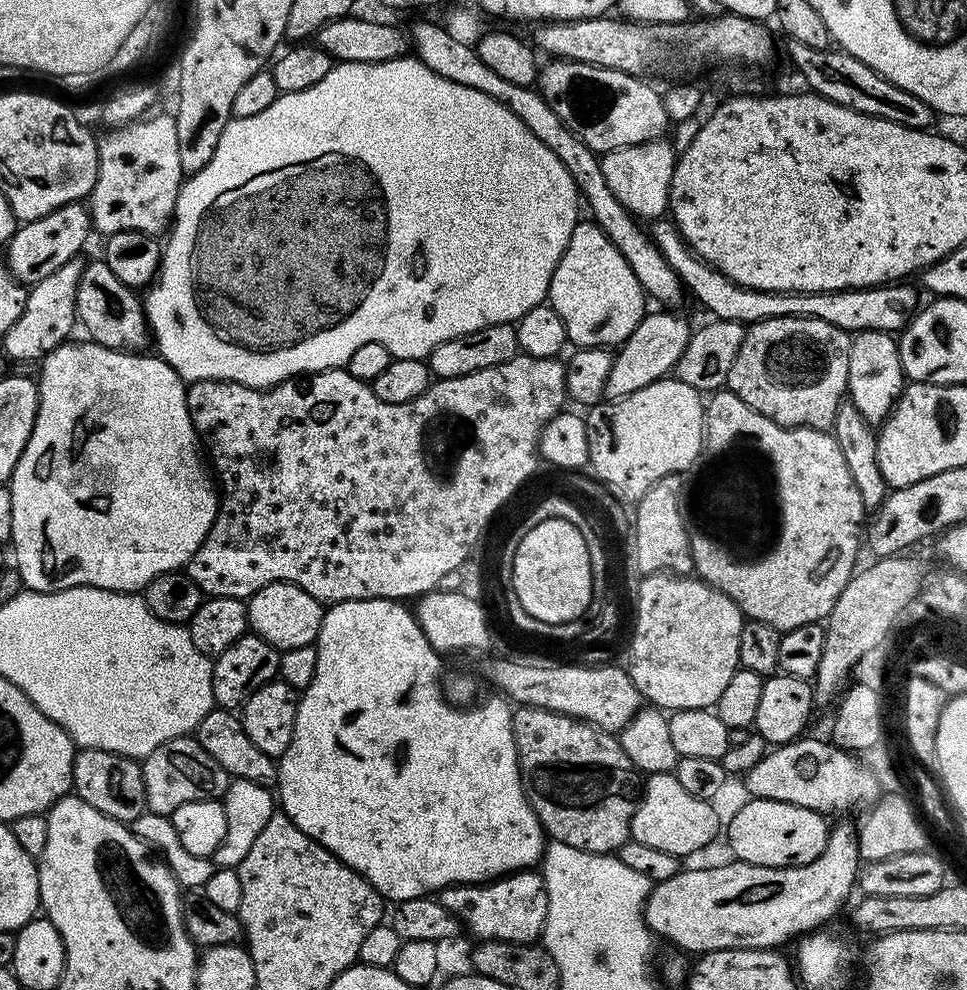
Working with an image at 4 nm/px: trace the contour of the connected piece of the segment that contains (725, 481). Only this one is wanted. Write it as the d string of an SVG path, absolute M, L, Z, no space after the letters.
M717 390L707 397L704 405L704 438L709 449L712 447L714 451L721 452L720 456L708 456L708 454L699 456L696 459L696 463L690 469L692 481L689 484L687 481L686 484L686 523L689 527L688 541L690 542L690 550L692 551L692 566L695 575L703 580L705 584L709 584L712 588L717 588L722 594L726 594L734 603L742 605L742 611L747 619L766 622L768 625L774 626L781 634L794 630L798 626L827 621L829 614L834 610L834 602L838 602L838 594L842 594L842 590L846 590L846 586L851 582L854 573L857 571L858 563L856 564L856 555L860 552L860 544L862 548L862 529L866 524L866 516L864 520L866 509L862 502L862 494L858 494L858 486L854 486L854 478L846 466L846 461L842 458L842 450L838 446L835 436L832 435L831 431L819 428L784 428L778 422L774 422L770 418L758 414L758 410L746 406L746 402L742 402L742 398L738 398L734 393L727 390Z

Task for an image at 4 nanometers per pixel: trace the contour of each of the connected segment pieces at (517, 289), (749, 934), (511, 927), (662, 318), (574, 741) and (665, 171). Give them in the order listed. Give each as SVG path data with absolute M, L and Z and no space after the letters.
M417 58L408 59L387 60L377 64L337 63L330 70L330 74L326 74L326 78L322 78L322 82L318 82L318 86L310 86L310 90L301 92L283 93L276 97L274 103L266 106L266 110L262 110L262 114L254 114L254 118L229 120L226 130L222 130L222 138L218 138L214 158L210 158L210 162L206 162L206 166L202 166L202 170L191 173L181 184L176 203L176 214L171 221L170 231L167 233L167 236L169 235L168 244L166 240L162 248L160 274L147 289L148 297L145 295L142 300L154 348L156 344L155 351L160 359L165 360L180 375L181 380L185 382L229 380L235 384L244 384L248 388L271 388L274 384L281 384L283 380L291 380L310 372L324 372L327 368L344 368L350 354L354 354L354 350L366 346L366 342L378 342L382 346L386 346L386 350L392 355L393 360L405 360L406 358L424 360L442 342L465 336L474 330L482 330L486 326L515 325L516 321L521 320L526 314L526 310L534 310L534 306L547 301L550 278L554 274L566 246L570 246L570 234L574 234L574 226L581 219L582 197L576 189L570 170L562 164L558 154L554 153L546 143L540 142L502 102L496 101L484 93L479 93L476 89L470 89L469 86L462 86L458 82L440 77Z
M835 824L831 825L828 833L828 841L822 850L822 854L818 854L818 858L814 858L814 862L806 862L805 864L796 864L793 868L766 868L764 866L754 866L753 864L742 864L739 862L731 862L732 864L720 864L717 868L692 868L681 870L674 874L674 878L666 878L666 882L655 885L652 893L648 896L648 900L644 904L644 921L648 923L648 928L657 937L665 936L672 944L677 944L685 953L696 952L695 954L703 954L713 952L714 950L726 950L727 948L774 948L779 949L780 944L784 944L787 940L795 941L797 938L803 938L817 930L823 929L827 920L832 920L840 912L840 907L848 900L852 888L857 887L858 873L862 868L860 858L860 847L858 846L858 838L856 833L857 825L853 824Z
M539 871L511 872L486 884L454 884L438 893L442 906L460 917L463 927L476 935L477 941L501 940L515 944L535 944L543 937L548 913L548 895Z
M649 311L642 318L642 322L638 322L638 326L634 326L634 334L630 334L630 338L626 338L623 344L619 345L618 351L612 358L610 374L604 383L604 394L607 399L621 400L626 398L626 394L634 394L634 390L642 390L642 386L650 386L654 382L665 379L675 369L678 358L682 358L688 341L692 339L693 329L688 328L687 322L682 317L675 316L672 313L674 311L660 311L664 312Z
M523 706L512 713L512 733L524 796L539 818L541 828L553 841L582 851L612 854L630 839L632 816L638 803L638 773L613 733L561 712Z
M661 138L645 144L631 144L613 152L605 152L599 157L606 185L613 192L614 198L636 218L642 216L660 218L669 211L668 195L674 178L678 152L666 141L667 139Z

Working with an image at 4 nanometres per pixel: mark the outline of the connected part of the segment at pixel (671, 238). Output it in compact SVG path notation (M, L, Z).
M660 218L650 228L651 240L661 251L662 258L673 268L683 287L717 320L729 320L745 326L751 326L769 320L770 318L782 318L783 316L809 316L822 322L830 322L830 326L838 326L849 334L865 332L866 330L882 330L893 334L899 333L904 325L916 315L921 307L922 299L908 282L893 282L881 284L874 288L847 288L844 292L763 292L762 290L750 290L738 286L726 274L722 274L714 266L710 266L701 256L697 256L682 238L682 234L676 229L671 219Z

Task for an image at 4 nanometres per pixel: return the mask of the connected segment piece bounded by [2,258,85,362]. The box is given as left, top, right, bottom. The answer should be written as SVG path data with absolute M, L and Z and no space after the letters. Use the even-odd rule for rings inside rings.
M80 258L66 262L66 266L58 266L58 270L50 274L50 278L42 278L42 282L28 288L26 310L22 310L22 318L18 318L18 322L14 322L14 326L10 326L8 333L2 337L2 352L9 361L39 361L71 337L68 335L71 334L72 327L77 327L78 324L76 287L84 272L84 265L85 261Z

